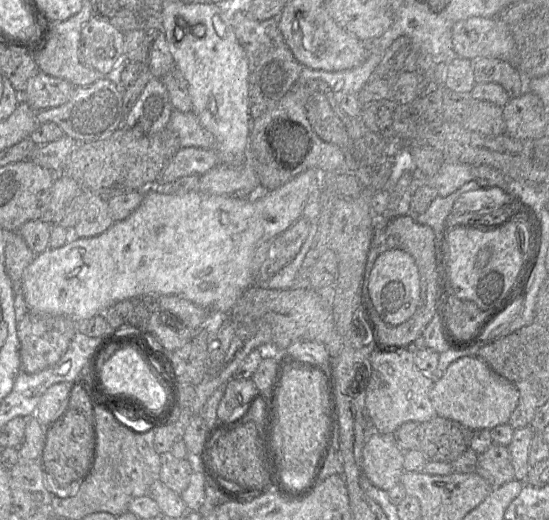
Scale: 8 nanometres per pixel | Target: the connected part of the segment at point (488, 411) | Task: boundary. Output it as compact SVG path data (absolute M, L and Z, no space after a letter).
M464 356L452 362L443 376L434 381L430 399L438 416L452 419L471 430L492 429L508 423L517 406L519 392L477 356Z

